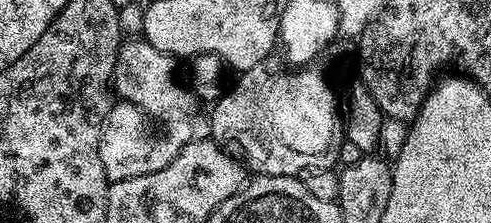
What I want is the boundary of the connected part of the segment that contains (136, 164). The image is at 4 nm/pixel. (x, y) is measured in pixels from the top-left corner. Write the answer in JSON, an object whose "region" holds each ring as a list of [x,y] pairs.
{"region":[[[126,102],[112,103],[109,114],[105,114],[105,122],[101,126],[99,153],[101,166],[105,166],[108,181],[128,180],[145,174],[153,174],[153,170],[165,170],[185,145],[193,139],[192,121],[187,118],[167,118],[158,128],[156,121],[137,106]]]}

